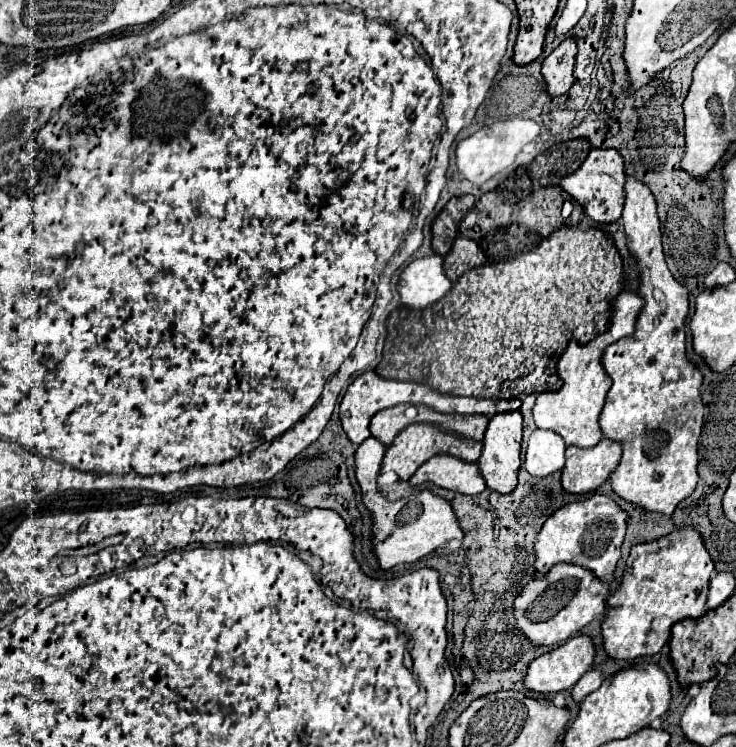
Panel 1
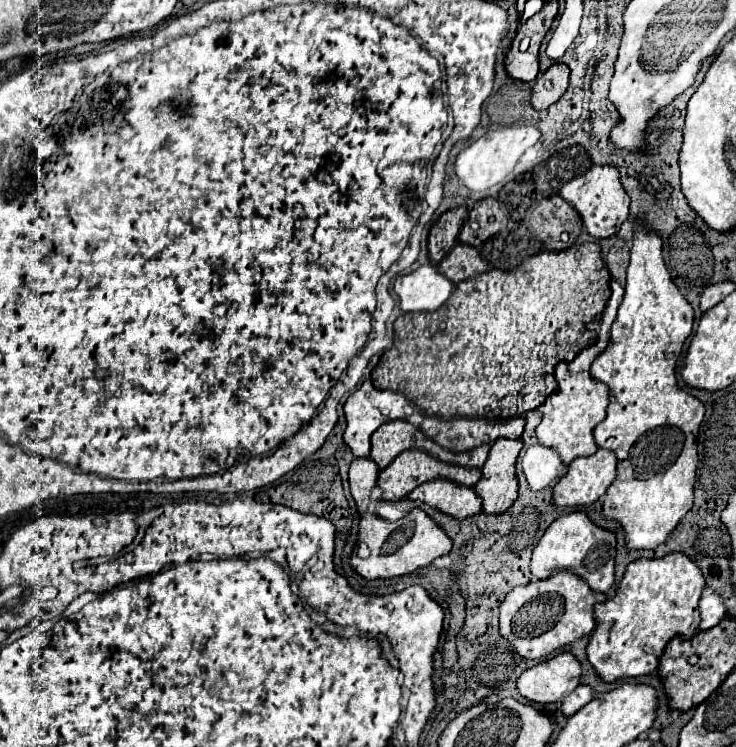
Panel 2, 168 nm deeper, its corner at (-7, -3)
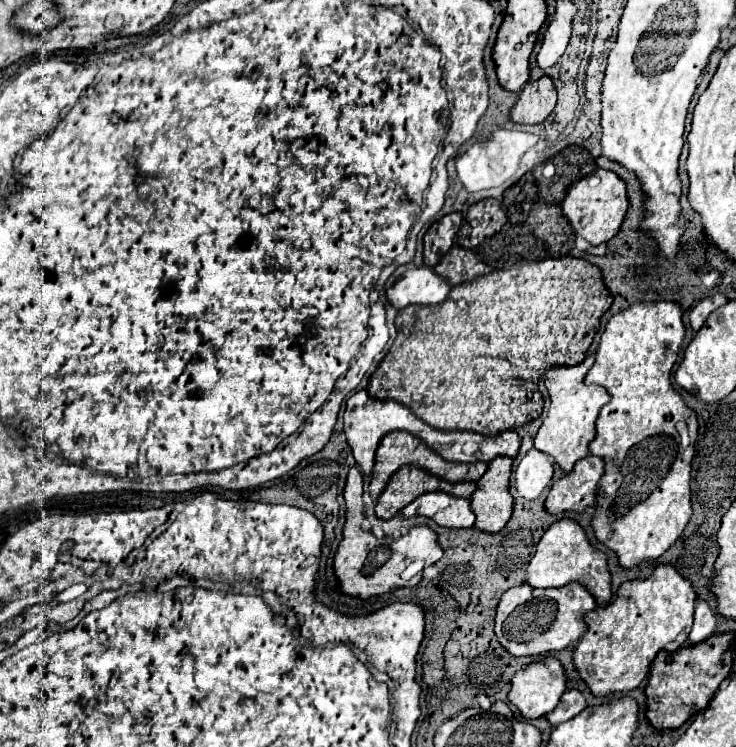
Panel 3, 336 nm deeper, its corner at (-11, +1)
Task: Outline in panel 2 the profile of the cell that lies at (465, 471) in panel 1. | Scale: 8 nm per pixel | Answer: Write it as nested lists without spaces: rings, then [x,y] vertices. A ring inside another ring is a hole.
[[[440,478],[432,482],[424,482],[424,486],[416,486],[416,490],[408,494],[408,498],[428,502],[460,520],[478,514],[482,510],[480,496],[476,494],[474,486],[456,486],[456,482],[448,482]]]

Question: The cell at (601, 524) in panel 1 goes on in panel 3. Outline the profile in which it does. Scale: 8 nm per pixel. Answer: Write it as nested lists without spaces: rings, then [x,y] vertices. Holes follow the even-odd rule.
[[[562,518],[554,522],[540,538],[536,546],[536,554],[526,568],[526,582],[530,582],[530,586],[534,588],[560,588],[568,582],[580,582],[594,596],[598,606],[606,606],[612,600],[606,556],[588,542],[580,524],[570,518]]]

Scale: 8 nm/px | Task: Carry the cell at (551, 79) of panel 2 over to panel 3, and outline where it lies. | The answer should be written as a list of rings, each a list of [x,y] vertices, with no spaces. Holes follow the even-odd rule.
[[[548,76],[528,82],[520,90],[520,98],[510,110],[510,122],[514,124],[540,124],[556,106],[556,88]]]

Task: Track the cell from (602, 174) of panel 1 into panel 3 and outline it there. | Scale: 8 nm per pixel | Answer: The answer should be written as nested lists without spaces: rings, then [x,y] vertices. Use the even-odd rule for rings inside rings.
[[[596,170],[594,174],[576,182],[568,190],[568,194],[562,202],[562,212],[568,218],[570,226],[574,228],[576,236],[582,236],[592,246],[608,242],[618,232],[618,228],[624,220],[626,208],[628,208],[626,184],[614,172],[608,172],[608,170]]]

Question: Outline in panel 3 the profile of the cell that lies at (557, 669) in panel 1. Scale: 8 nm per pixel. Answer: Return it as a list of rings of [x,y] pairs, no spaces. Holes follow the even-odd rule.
[[[556,658],[534,662],[512,676],[508,700],[520,710],[524,720],[534,720],[552,712],[566,690],[564,668]]]

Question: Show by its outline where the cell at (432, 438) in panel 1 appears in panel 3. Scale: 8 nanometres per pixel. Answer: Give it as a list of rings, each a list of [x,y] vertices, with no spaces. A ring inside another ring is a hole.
[[[404,466],[400,472],[392,476],[386,490],[380,494],[376,502],[376,516],[382,520],[390,520],[396,516],[404,506],[408,506],[412,500],[416,500],[420,494],[426,492],[446,492],[458,498],[468,498],[476,490],[474,482],[458,482],[450,484],[440,478],[432,478],[432,474],[426,474],[420,468]]]

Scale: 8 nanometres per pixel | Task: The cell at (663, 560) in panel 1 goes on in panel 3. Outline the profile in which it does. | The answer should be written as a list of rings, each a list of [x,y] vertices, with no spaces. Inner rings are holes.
[[[656,566],[646,580],[632,580],[618,588],[616,600],[584,616],[586,634],[574,648],[574,668],[594,696],[628,692],[648,676],[650,662],[660,650],[682,648],[692,630],[694,588],[672,566]]]

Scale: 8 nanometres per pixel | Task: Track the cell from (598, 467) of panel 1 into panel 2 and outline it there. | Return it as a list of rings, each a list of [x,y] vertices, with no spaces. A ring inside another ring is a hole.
[[[600,448],[592,456],[574,458],[568,466],[568,472],[554,486],[554,504],[556,506],[586,506],[586,504],[592,504],[606,492],[606,488],[612,484],[614,476],[616,476],[616,454],[612,454],[612,450]]]

